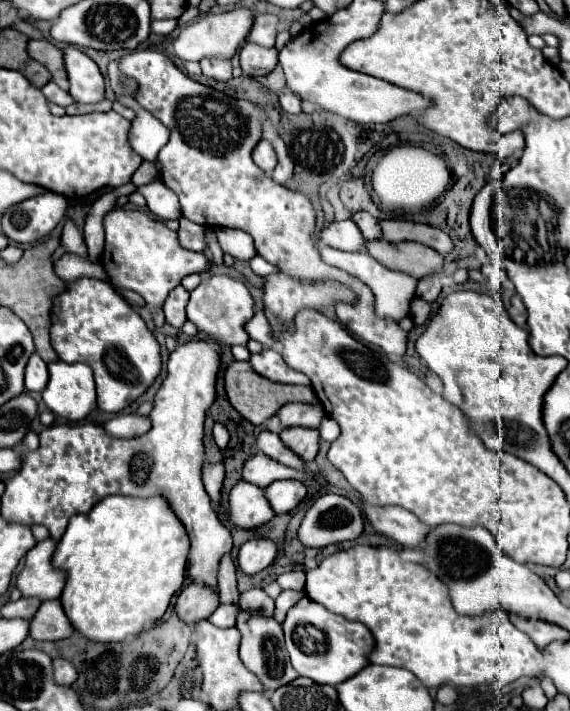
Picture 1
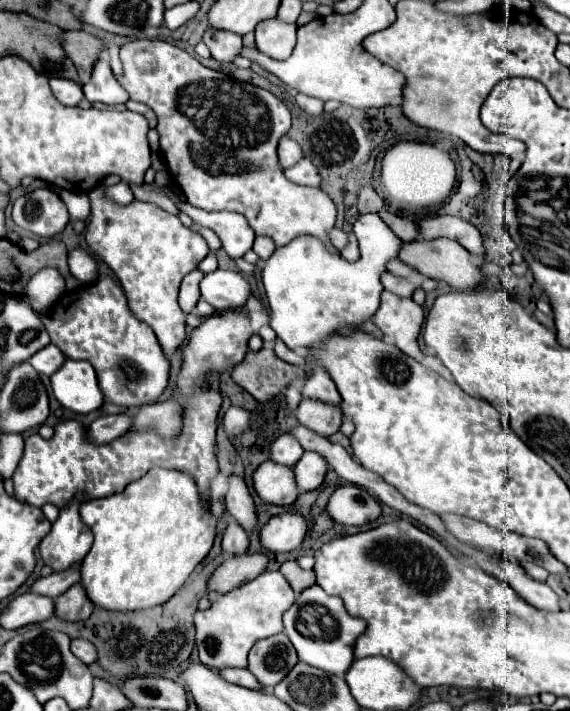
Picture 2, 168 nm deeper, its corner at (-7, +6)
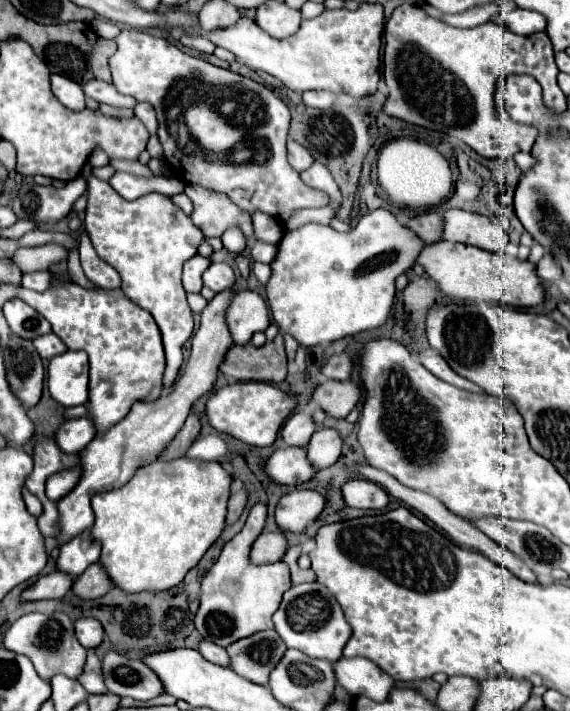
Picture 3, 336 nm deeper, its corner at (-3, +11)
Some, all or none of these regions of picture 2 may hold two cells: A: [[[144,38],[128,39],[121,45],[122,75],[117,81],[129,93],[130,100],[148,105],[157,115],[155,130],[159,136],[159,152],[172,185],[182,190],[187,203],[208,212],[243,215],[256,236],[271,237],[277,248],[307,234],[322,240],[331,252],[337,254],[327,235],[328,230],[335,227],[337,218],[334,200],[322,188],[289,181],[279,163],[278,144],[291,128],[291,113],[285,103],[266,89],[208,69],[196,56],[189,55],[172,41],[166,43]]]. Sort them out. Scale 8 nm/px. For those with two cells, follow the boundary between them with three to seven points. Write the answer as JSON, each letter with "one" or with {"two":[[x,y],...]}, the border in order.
{"A":"one"}

